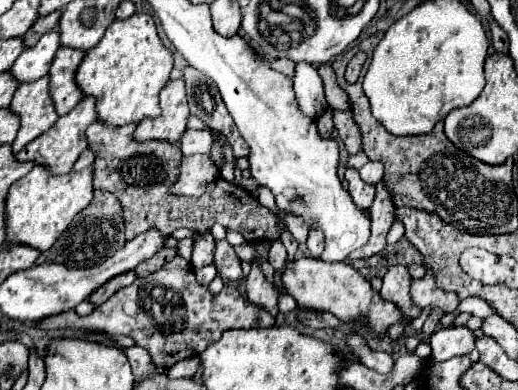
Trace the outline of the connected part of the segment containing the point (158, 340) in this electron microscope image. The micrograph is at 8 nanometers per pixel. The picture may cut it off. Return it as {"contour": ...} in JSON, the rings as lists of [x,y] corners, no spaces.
{"contour":[[[176,256],[170,264],[162,266],[158,272],[136,278],[134,284],[118,290],[104,304],[100,304],[90,316],[79,317],[74,310],[56,314],[40,322],[42,328],[90,328],[104,330],[112,336],[124,334],[132,336],[138,346],[146,348],[162,374],[176,362],[196,356],[206,344],[218,340],[224,330],[230,328],[270,328],[274,318],[256,304],[248,302],[236,286],[228,284],[218,296],[212,296],[206,286],[200,286],[194,278],[192,266]]]}

